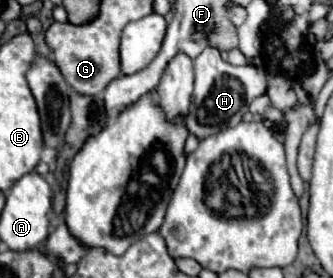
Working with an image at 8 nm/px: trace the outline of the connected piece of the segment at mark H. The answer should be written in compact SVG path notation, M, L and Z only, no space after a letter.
M215 47L203 49L203 53L199 53L199 57L195 59L195 91L187 113L189 133L203 139L227 127L235 127L241 121L243 113L247 111L249 101L253 97L265 95L265 91L267 91L267 79L263 69L257 69L255 65L235 67L221 59L219 49Z

